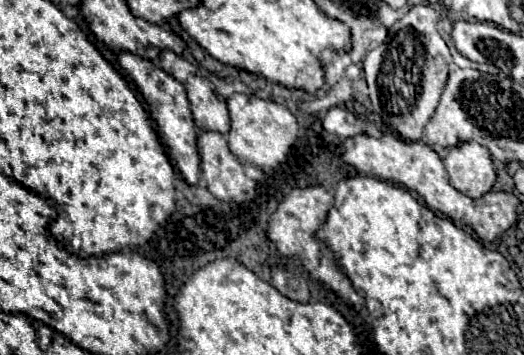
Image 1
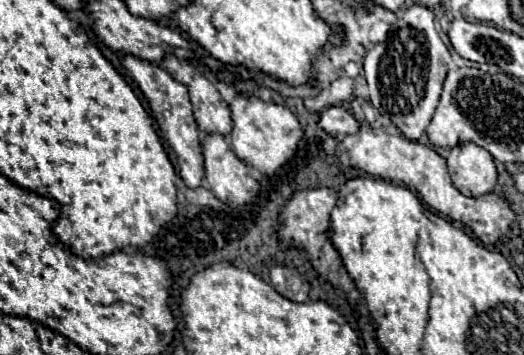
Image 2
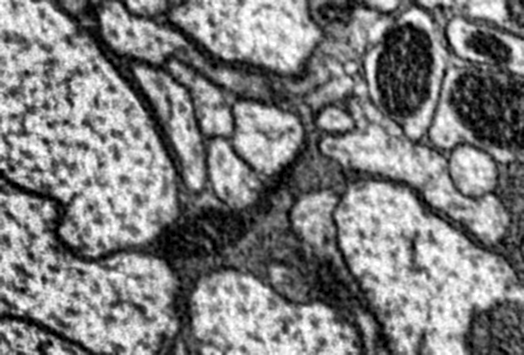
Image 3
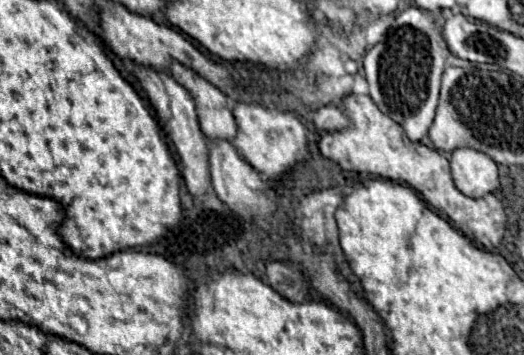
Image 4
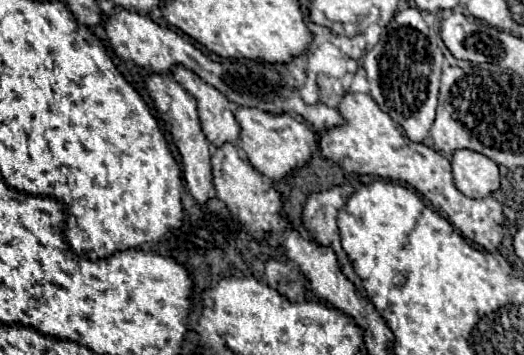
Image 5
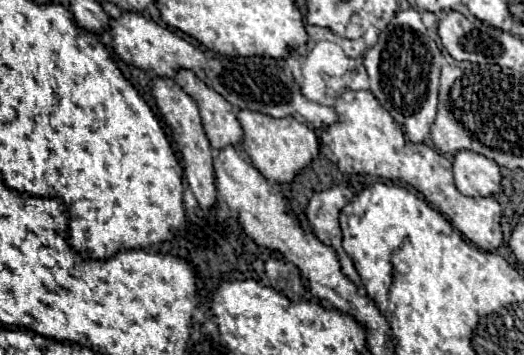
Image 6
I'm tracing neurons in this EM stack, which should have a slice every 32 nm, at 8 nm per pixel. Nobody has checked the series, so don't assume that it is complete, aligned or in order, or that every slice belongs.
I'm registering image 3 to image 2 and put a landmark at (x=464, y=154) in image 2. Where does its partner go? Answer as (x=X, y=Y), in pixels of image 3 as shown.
(x=464, y=154)

